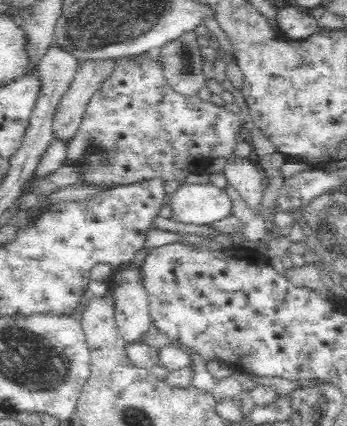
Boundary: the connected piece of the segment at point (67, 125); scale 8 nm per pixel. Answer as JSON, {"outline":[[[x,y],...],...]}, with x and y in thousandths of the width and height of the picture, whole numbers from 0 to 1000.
{"outline":[[[248,146],[225,157],[196,211],[179,223],[156,268],[150,298],[156,319],[196,329],[236,289],[248,249],[300,183],[323,169],[323,148]]]}

